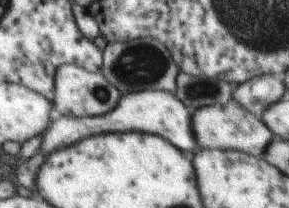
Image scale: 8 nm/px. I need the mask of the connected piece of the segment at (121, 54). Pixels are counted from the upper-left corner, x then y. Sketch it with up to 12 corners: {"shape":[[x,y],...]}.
{"shape":[[156,39],[108,43],[100,73],[121,95],[173,93],[178,67]]}

